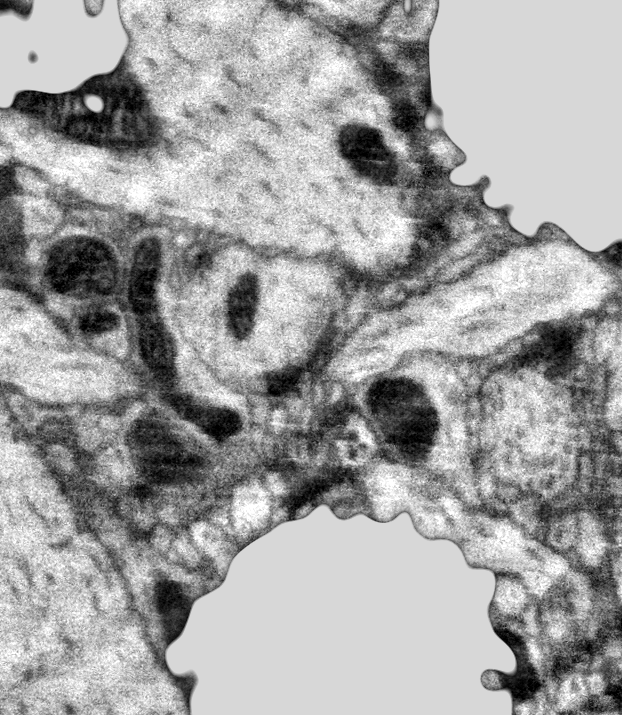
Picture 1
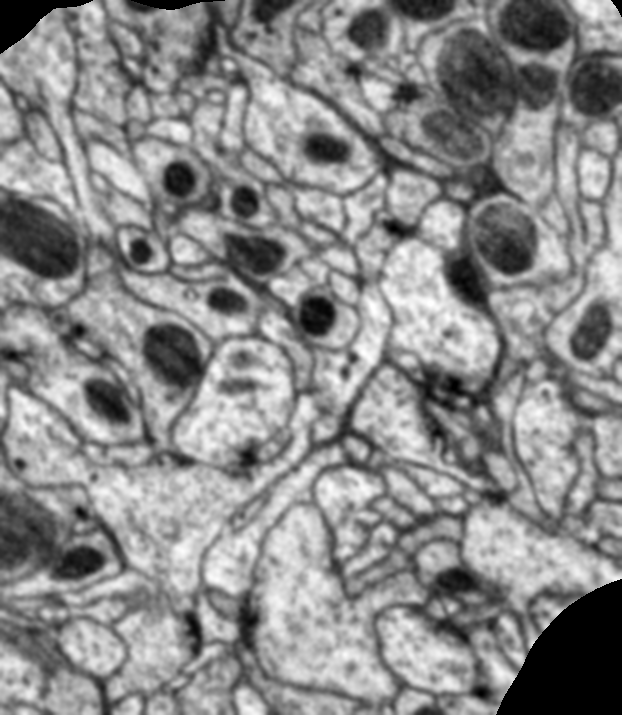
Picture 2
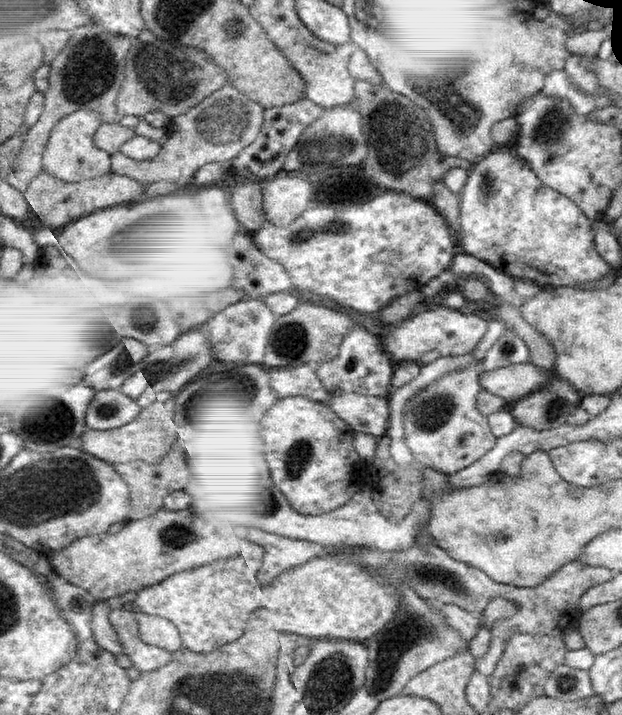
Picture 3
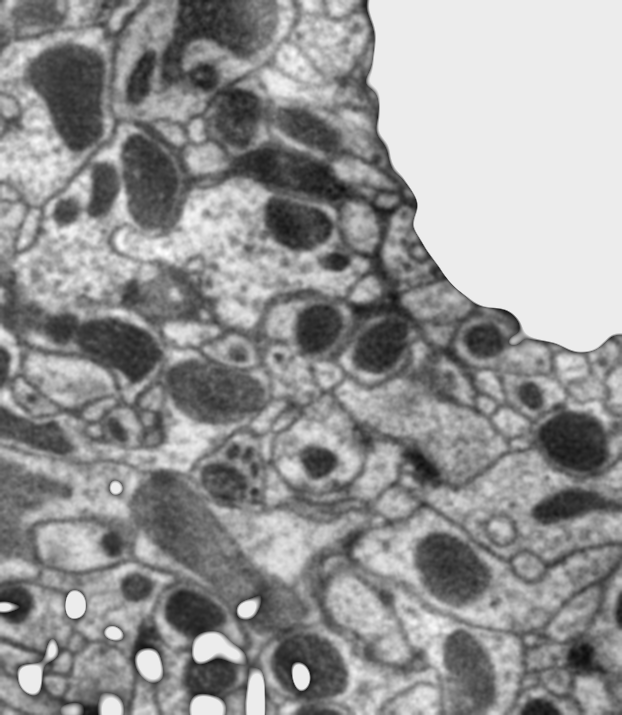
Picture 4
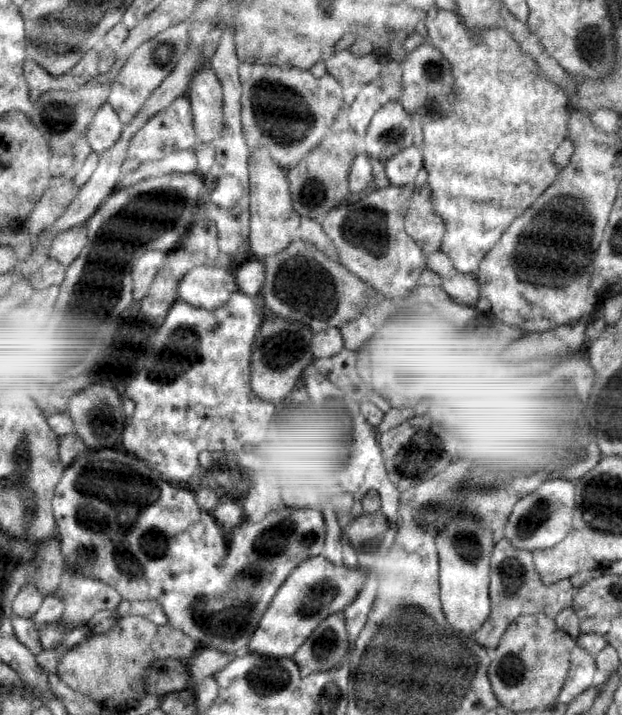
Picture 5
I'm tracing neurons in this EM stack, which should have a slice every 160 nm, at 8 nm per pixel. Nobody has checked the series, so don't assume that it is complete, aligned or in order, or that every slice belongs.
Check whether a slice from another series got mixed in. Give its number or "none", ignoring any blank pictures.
1

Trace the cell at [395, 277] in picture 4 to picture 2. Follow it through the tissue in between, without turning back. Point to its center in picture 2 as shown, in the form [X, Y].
[337, 377]

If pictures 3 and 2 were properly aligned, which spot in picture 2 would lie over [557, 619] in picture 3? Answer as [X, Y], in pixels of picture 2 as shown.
[256, 700]

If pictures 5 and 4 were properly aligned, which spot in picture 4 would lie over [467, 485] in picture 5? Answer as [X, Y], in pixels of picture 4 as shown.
[207, 530]

